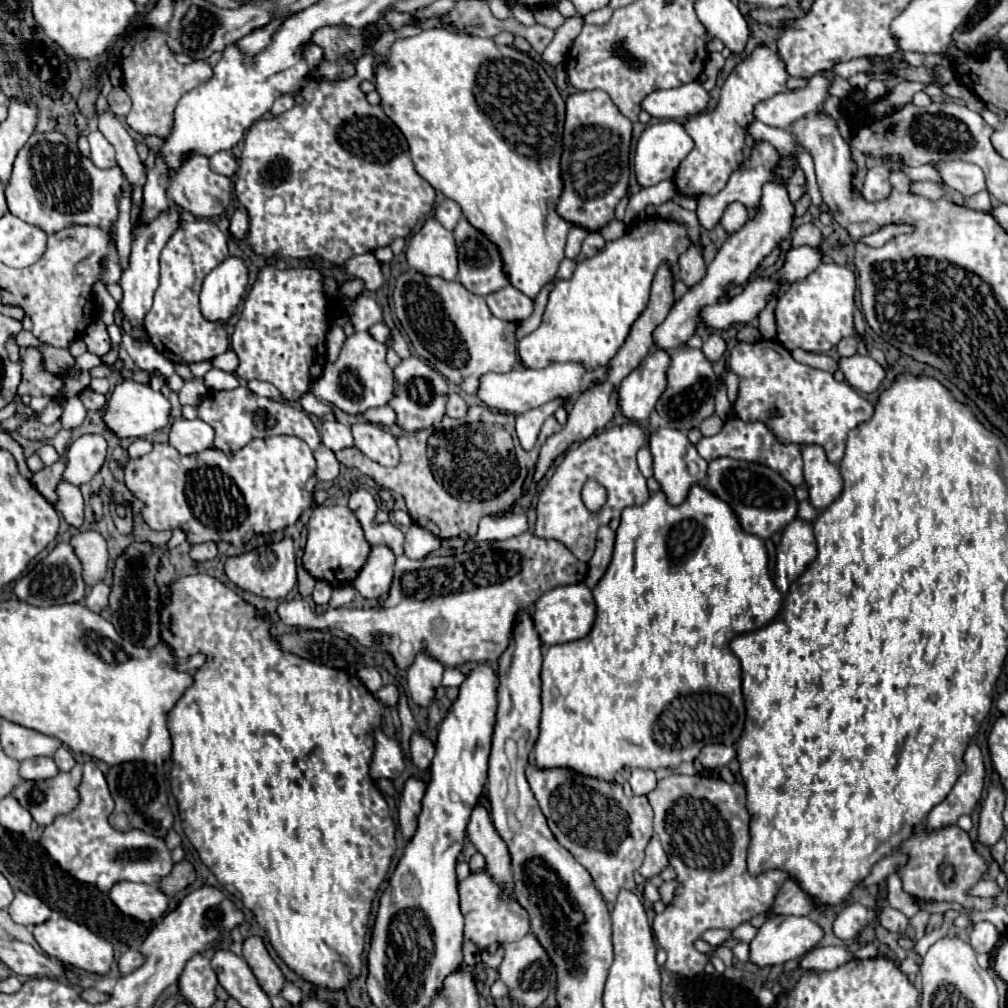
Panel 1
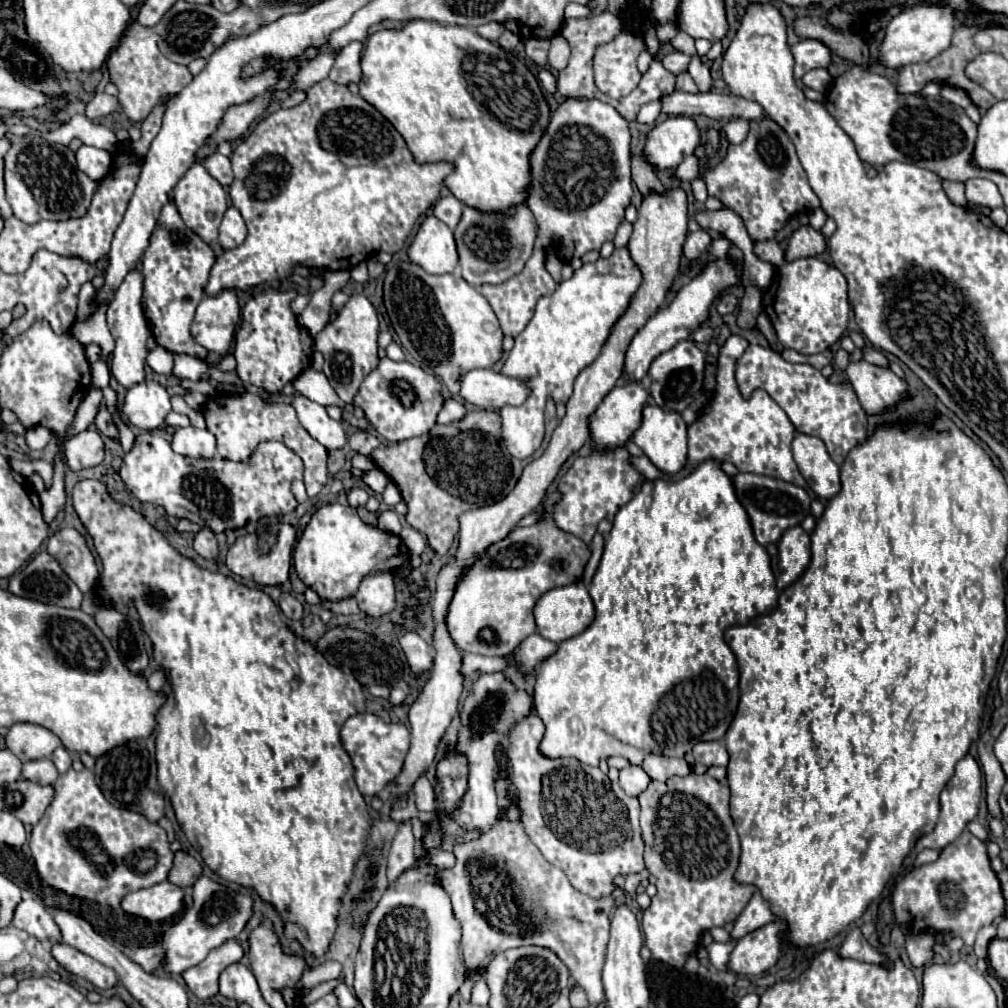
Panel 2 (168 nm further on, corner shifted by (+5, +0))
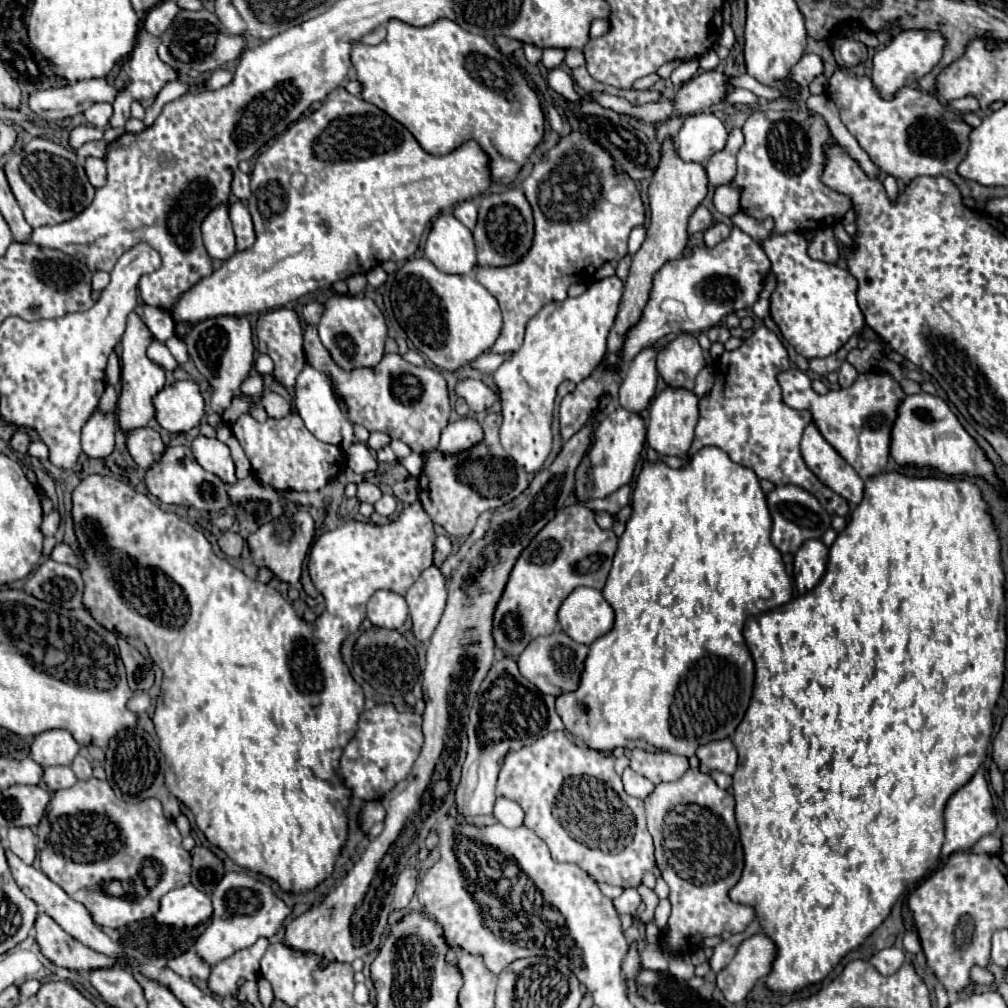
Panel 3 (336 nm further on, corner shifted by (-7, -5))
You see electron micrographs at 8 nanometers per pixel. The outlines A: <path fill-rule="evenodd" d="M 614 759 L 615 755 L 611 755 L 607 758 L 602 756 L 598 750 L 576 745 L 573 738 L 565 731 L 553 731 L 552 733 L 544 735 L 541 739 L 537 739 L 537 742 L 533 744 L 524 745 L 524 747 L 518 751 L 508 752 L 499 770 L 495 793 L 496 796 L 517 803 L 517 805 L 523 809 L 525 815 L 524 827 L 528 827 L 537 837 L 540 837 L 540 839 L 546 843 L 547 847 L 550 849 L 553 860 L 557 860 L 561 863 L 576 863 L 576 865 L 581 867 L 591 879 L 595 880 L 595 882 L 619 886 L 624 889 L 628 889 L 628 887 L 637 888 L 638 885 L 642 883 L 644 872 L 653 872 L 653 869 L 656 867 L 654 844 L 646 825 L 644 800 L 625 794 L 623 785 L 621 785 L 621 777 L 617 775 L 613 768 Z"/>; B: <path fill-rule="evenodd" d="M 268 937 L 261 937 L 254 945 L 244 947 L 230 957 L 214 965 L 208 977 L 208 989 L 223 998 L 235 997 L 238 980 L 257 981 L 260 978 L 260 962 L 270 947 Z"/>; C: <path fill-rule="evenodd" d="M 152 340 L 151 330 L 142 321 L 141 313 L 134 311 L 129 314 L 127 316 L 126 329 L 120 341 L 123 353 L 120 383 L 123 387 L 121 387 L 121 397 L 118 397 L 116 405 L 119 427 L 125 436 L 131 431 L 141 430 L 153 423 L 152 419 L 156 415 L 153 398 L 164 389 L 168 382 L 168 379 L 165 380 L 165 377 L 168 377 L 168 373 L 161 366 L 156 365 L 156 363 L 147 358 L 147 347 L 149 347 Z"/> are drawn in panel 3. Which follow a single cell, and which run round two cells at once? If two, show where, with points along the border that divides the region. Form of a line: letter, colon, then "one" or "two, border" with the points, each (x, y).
A: one
B: one
C: one

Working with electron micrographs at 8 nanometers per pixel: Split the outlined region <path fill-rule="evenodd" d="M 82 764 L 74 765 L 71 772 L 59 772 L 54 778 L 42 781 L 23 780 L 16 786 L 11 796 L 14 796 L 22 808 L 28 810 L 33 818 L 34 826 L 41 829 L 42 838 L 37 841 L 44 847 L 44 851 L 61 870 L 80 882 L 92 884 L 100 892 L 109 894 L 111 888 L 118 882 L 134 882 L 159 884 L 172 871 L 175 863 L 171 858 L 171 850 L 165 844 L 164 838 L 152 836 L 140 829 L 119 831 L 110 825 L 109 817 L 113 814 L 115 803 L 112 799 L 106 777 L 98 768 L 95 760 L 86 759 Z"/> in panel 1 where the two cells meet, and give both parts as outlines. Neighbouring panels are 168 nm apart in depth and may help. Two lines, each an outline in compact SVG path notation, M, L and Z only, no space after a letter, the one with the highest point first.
M95 760L85 761L88 762L82 762L83 775L77 786L80 802L69 814L57 816L49 826L41 828L42 838L37 841L61 870L80 882L92 884L104 894L109 894L118 882L159 884L175 865L164 838L140 829L119 831L113 828L109 817L115 803L106 777Z
M78 763L71 772L59 772L48 780L23 780L12 790L11 796L30 812L34 826L41 829L49 826L57 816L69 814L78 805L77 786L82 775L83 767Z

